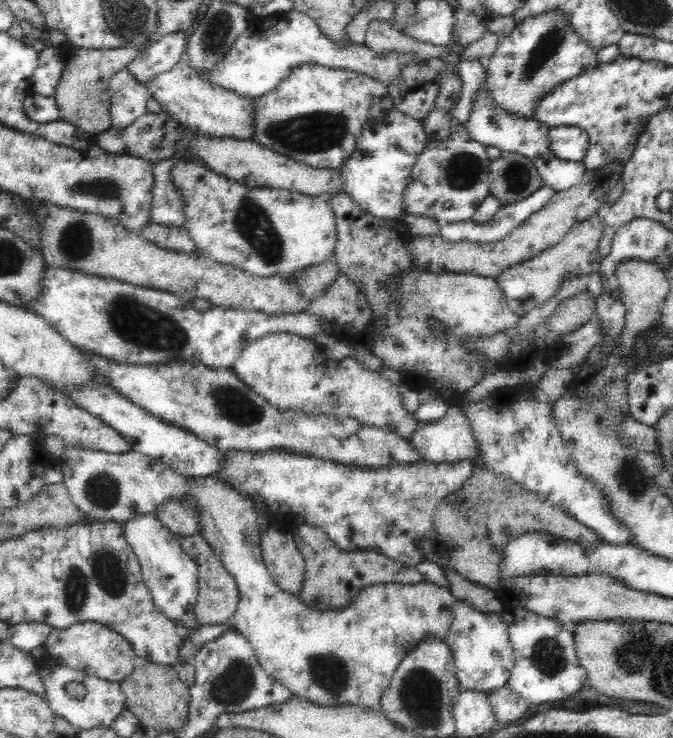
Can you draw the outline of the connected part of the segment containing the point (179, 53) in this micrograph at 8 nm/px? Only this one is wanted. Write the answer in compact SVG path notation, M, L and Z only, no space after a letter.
M183 31L162 36L147 49L140 50L126 67L136 77L136 80L147 86L147 82L152 80L157 74L168 72L180 59L185 59L186 42L187 33Z

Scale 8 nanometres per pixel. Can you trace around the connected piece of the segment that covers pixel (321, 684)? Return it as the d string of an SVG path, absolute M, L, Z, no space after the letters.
M65 446L62 454L60 455L62 465L59 466L63 476L63 483L68 489L71 499L76 503L76 506L87 516L93 517L95 520L100 521L114 521L117 523L125 522L128 519L134 518L136 515L154 513L155 510L161 506L166 499L190 499L198 505L198 519L200 519L200 528L198 528L198 535L202 535L208 545L214 549L214 553L220 557L220 561L224 563L226 570L232 574L238 586L240 601L238 607L233 615L235 622L235 629L242 636L245 636L248 643L252 646L258 663L261 664L263 669L279 683L281 682L293 695L302 698L306 701L316 703L320 706L330 705L354 705L360 706L366 710L368 707L377 708L381 700L381 696L388 688L389 682L392 680L396 667L400 661L404 660L406 654L410 654L422 640L428 637L439 638L439 640L446 640L446 631L448 626L452 624L452 608L454 608L455 597L451 594L449 589L438 587L430 582L420 583L380 583L372 585L360 590L358 596L350 601L348 606L340 608L340 610L313 610L301 601L299 596L292 595L284 590L281 590L276 583L272 581L271 575L267 571L267 566L263 561L261 553L261 533L262 523L256 514L256 508L252 504L252 500L248 496L242 496L235 488L232 488L226 482L223 482L217 475L208 475L204 477L186 477L176 474L168 465L159 462L157 459L152 459L145 454L128 451L125 453L110 454L106 451L84 449L84 447Z

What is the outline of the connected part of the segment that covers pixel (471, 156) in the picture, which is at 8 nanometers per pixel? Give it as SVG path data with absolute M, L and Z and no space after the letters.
M464 124L452 126L452 134L446 140L432 138L416 157L409 184L402 194L403 216L424 215L434 219L439 226L472 219L478 205L490 195L490 164L486 147L471 138Z

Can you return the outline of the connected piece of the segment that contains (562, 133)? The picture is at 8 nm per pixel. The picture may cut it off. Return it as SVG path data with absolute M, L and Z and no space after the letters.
M578 126L549 128L550 151L554 157L566 162L584 161L588 152L588 134Z

